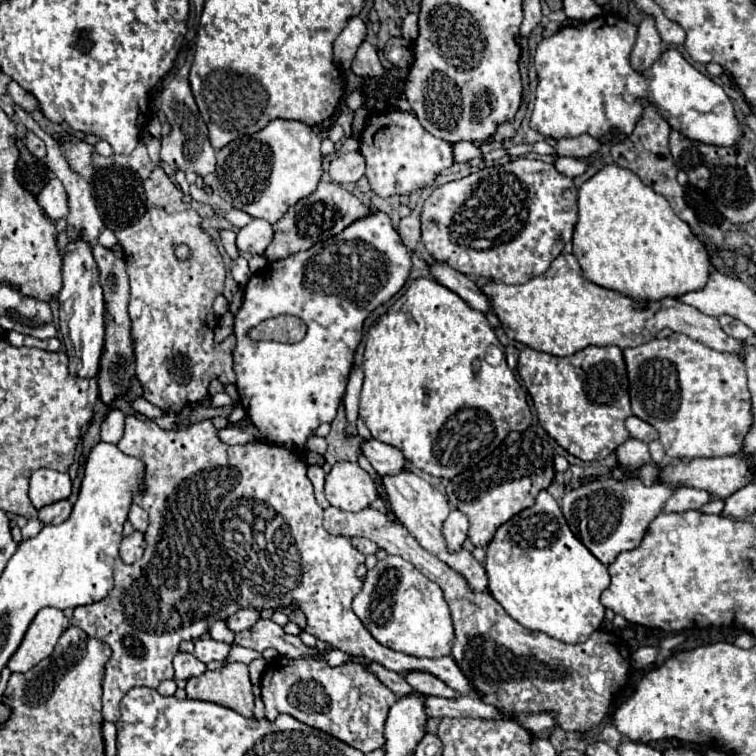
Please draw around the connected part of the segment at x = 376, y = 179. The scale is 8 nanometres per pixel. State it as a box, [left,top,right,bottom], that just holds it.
[360,108,454,196]

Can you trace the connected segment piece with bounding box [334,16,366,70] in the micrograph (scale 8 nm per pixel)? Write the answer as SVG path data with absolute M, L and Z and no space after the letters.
M356 16L348 22L348 26L340 32L340 36L334 40L334 60L336 64L346 70L352 64L352 58L356 54L356 48L360 42L366 38L366 26L364 22Z

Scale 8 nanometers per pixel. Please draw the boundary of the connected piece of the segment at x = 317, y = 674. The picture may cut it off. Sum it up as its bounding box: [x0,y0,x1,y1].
[262,656,396,754]

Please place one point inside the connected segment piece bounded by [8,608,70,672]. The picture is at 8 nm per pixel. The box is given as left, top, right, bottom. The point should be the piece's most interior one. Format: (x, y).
(39, 641)

